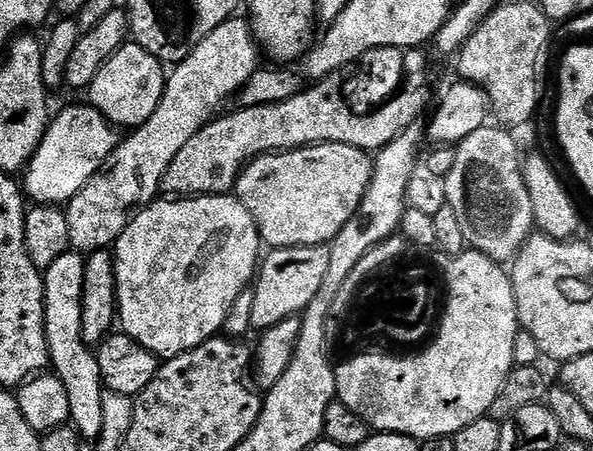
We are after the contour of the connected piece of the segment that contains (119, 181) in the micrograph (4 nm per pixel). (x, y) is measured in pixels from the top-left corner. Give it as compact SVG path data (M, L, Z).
M231 19L227 23L215 27L215 31L211 31L211 35L207 35L207 39L196 42L192 46L193 50L190 53L188 50L174 64L178 65L166 76L163 99L159 99L159 107L155 107L151 119L147 119L147 123L143 123L138 129L132 130L126 136L129 138L126 141L124 138L118 144L116 151L110 155L105 168L89 180L87 187L83 187L83 191L79 191L79 195L75 195L68 201L65 214L67 215L67 231L71 233L69 244L76 252L82 255L100 253L116 245L119 235L123 235L129 220L140 209L145 208L146 205L152 205L154 201L158 200L161 193L161 180L167 167L171 167L175 155L179 155L179 151L183 151L183 147L187 147L187 143L191 143L191 139L195 139L198 131L226 108L226 106L224 107L225 100L232 93L233 96L240 94L247 79L251 79L251 75L257 73L259 46L253 36L250 22L245 19L237 20Z

